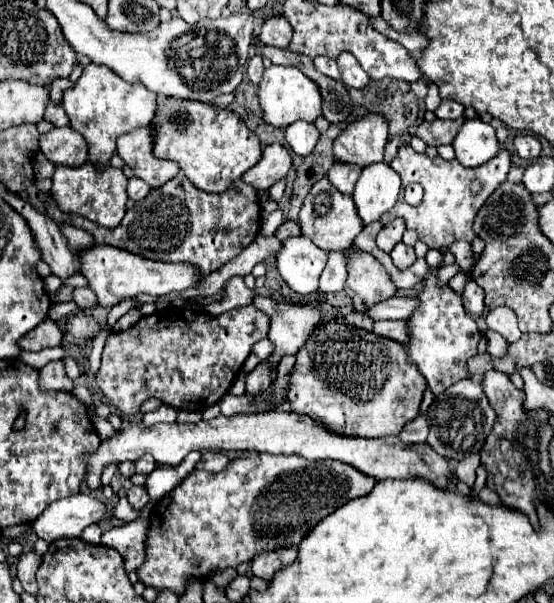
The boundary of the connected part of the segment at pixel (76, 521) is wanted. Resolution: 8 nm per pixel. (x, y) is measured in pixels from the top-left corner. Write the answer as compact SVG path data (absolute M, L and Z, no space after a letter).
M75 494L51 502L33 522L29 522L29 528L47 542L59 538L79 538L83 528L103 520L105 512L107 506L97 498Z

